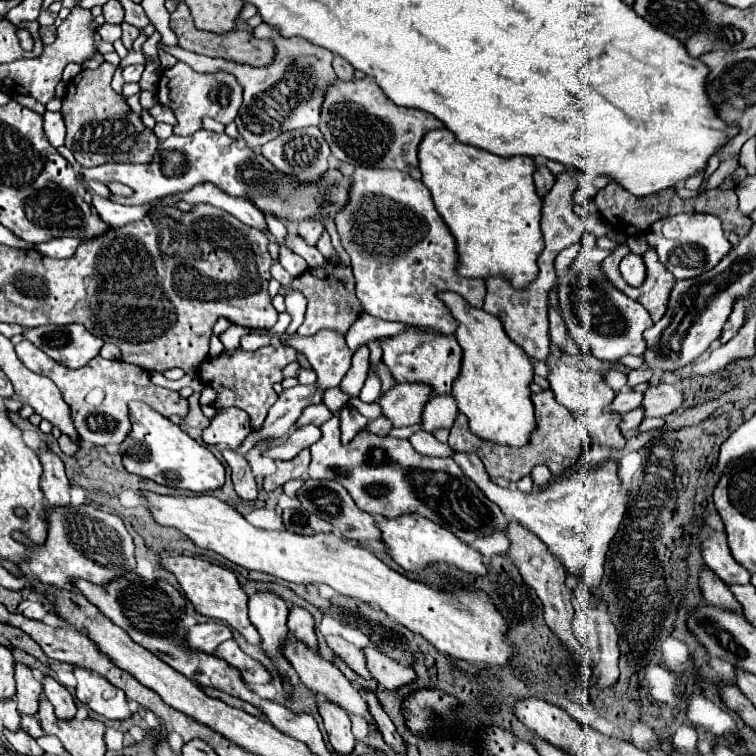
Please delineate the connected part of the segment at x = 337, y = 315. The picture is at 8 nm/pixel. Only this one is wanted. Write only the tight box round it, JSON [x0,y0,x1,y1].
[291,255,363,335]

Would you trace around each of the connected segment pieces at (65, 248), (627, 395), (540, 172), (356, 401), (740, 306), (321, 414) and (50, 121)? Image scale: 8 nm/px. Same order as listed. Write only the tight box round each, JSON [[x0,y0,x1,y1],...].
[[37,237,83,259],[607,389,643,413],[535,165,555,197],[347,397,382,420],[729,300,745,333],[295,403,333,427],[43,111,65,147]]

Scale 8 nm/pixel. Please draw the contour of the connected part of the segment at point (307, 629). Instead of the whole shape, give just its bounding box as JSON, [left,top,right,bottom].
[289,605,317,649]

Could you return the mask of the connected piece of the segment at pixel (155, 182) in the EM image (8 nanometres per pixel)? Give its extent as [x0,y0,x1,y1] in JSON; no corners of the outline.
[83,129,351,221]

